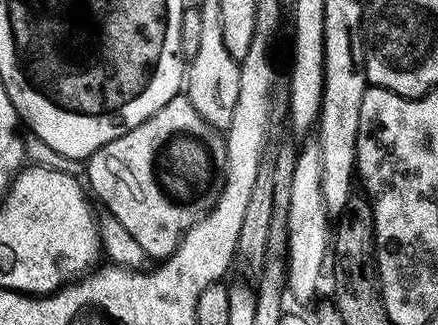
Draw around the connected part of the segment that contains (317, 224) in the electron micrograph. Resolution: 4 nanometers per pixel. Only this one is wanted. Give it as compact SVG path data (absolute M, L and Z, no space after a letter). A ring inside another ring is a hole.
M310 142L297 153L295 173L292 175L292 194L287 218L286 285L289 299L306 304L318 288L322 276L322 263L328 260L328 217L320 190L320 150Z

